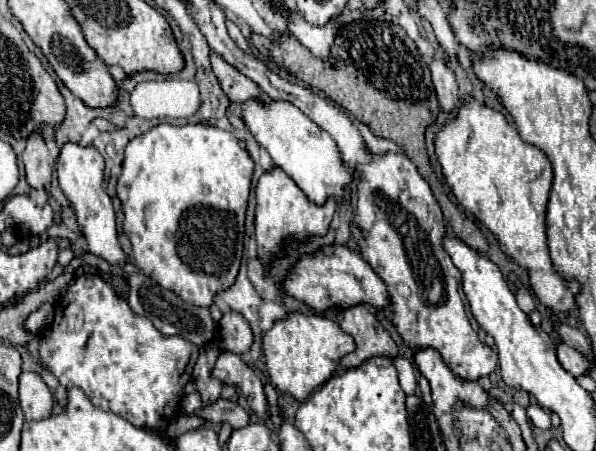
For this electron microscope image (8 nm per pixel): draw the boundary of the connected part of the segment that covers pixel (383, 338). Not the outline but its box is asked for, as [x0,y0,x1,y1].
[337,304,397,368]

